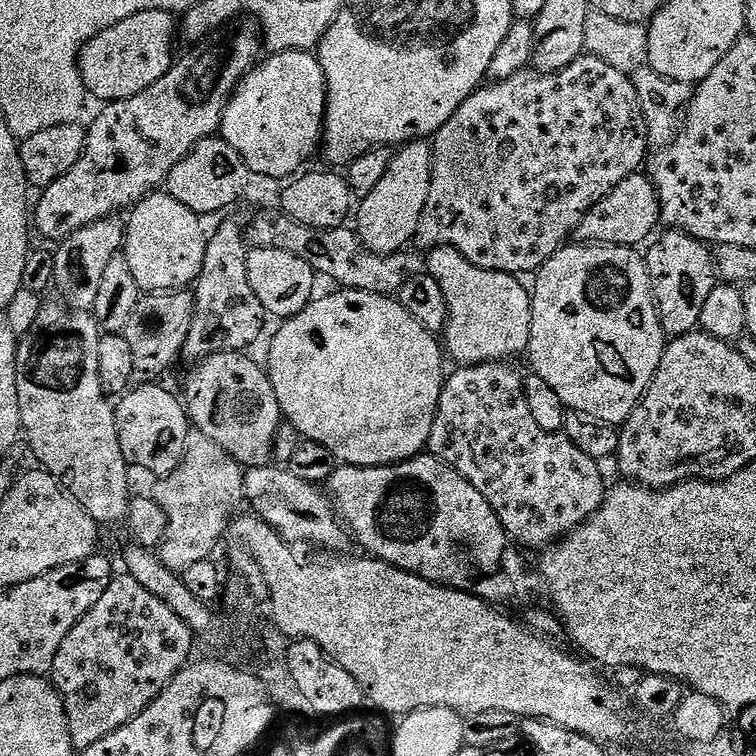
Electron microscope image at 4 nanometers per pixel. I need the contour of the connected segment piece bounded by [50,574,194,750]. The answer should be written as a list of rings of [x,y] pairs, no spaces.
[[[127,574],[117,575],[113,579],[111,586],[106,590],[106,594],[102,594],[102,598],[98,598],[98,602],[94,602],[91,610],[76,623],[74,630],[70,630],[70,634],[66,634],[66,638],[62,642],[62,646],[52,663],[50,680],[56,691],[60,693],[64,703],[73,746],[77,750],[94,746],[94,742],[114,734],[114,730],[126,726],[138,714],[142,714],[142,710],[149,708],[158,698],[158,694],[162,694],[162,690],[166,690],[166,686],[180,673],[185,664],[189,663],[190,657],[193,655],[193,653],[191,654],[192,640],[194,640],[194,634],[190,630],[190,626],[186,626],[186,622],[182,622],[182,618],[178,618],[178,614],[174,614],[174,610],[170,610],[170,606],[166,606],[166,602],[154,598],[154,594],[150,594],[150,590],[146,590],[143,586],[138,586],[138,582],[134,582],[132,576]]]

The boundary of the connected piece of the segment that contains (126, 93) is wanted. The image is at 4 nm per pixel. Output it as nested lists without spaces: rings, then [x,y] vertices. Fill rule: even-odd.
[[[146,10],[142,14],[134,14],[90,38],[90,42],[84,44],[80,52],[79,65],[80,77],[84,80],[84,87],[88,90],[89,97],[97,96],[100,102],[111,102],[114,100],[129,100],[138,94],[142,94],[158,78],[165,76],[174,63],[172,47],[178,41],[178,20],[173,13],[162,10]]]

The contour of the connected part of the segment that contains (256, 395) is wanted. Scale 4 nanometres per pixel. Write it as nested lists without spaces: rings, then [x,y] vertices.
[[[217,352],[207,360],[199,361],[196,373],[184,384],[183,399],[189,421],[194,425],[195,431],[201,436],[210,438],[226,454],[230,454],[245,469],[266,468],[273,463],[272,443],[276,432],[282,423],[278,394],[274,394],[274,386],[270,382],[267,371],[260,368],[244,352]]]

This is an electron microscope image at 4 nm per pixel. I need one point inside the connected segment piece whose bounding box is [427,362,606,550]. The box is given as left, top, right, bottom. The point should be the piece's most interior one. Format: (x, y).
(542, 488)

